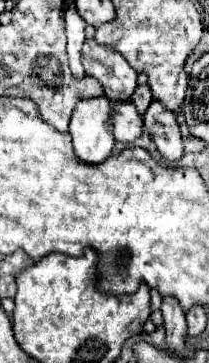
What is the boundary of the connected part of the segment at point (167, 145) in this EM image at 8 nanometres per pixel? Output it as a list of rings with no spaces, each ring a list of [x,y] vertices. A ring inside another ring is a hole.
[[[152,101],[144,113],[144,129],[148,131],[158,153],[166,161],[176,163],[182,157],[184,147],[176,115],[172,111],[166,111],[158,101]]]

